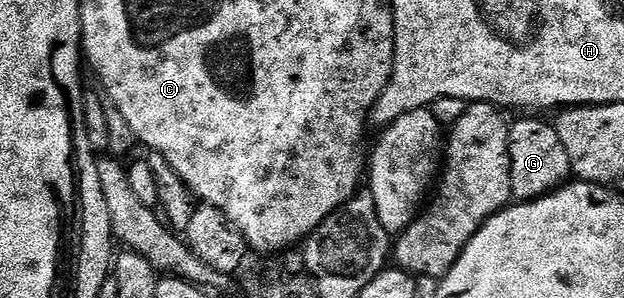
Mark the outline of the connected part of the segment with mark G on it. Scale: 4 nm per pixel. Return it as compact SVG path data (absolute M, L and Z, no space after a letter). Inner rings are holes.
M525 116L522 122L513 122L509 127L509 159L511 160L511 192L517 202L533 202L545 194L560 190L570 181L573 169L571 160L567 160L567 148L563 148L563 140L559 140L556 125L540 122L540 117Z

